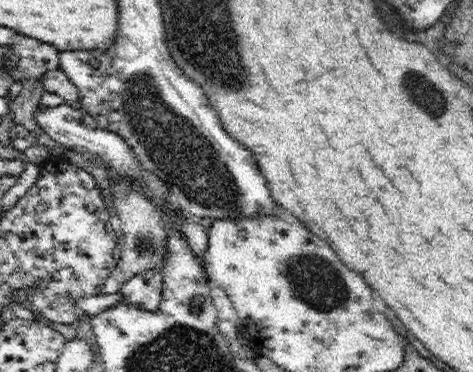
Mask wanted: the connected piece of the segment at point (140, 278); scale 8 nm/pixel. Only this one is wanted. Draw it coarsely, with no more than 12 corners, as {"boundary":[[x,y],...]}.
{"boundary":[[146,271],[120,293],[131,304],[155,311],[162,301],[163,276]]}

